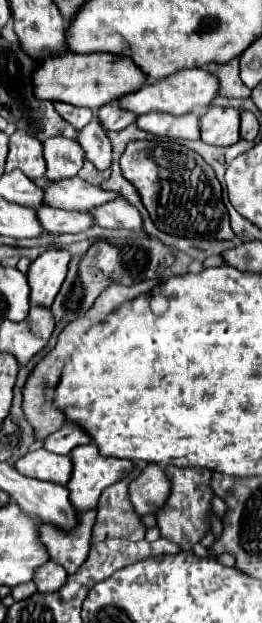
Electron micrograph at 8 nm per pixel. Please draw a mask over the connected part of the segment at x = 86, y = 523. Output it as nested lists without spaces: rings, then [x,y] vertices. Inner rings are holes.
[[[91,509],[87,513],[79,515],[79,525],[69,533],[63,533],[61,529],[39,523],[39,539],[45,545],[49,559],[65,567],[65,571],[71,575],[77,571],[77,567],[87,559],[89,545],[91,545],[91,529],[97,517],[97,509]]]

